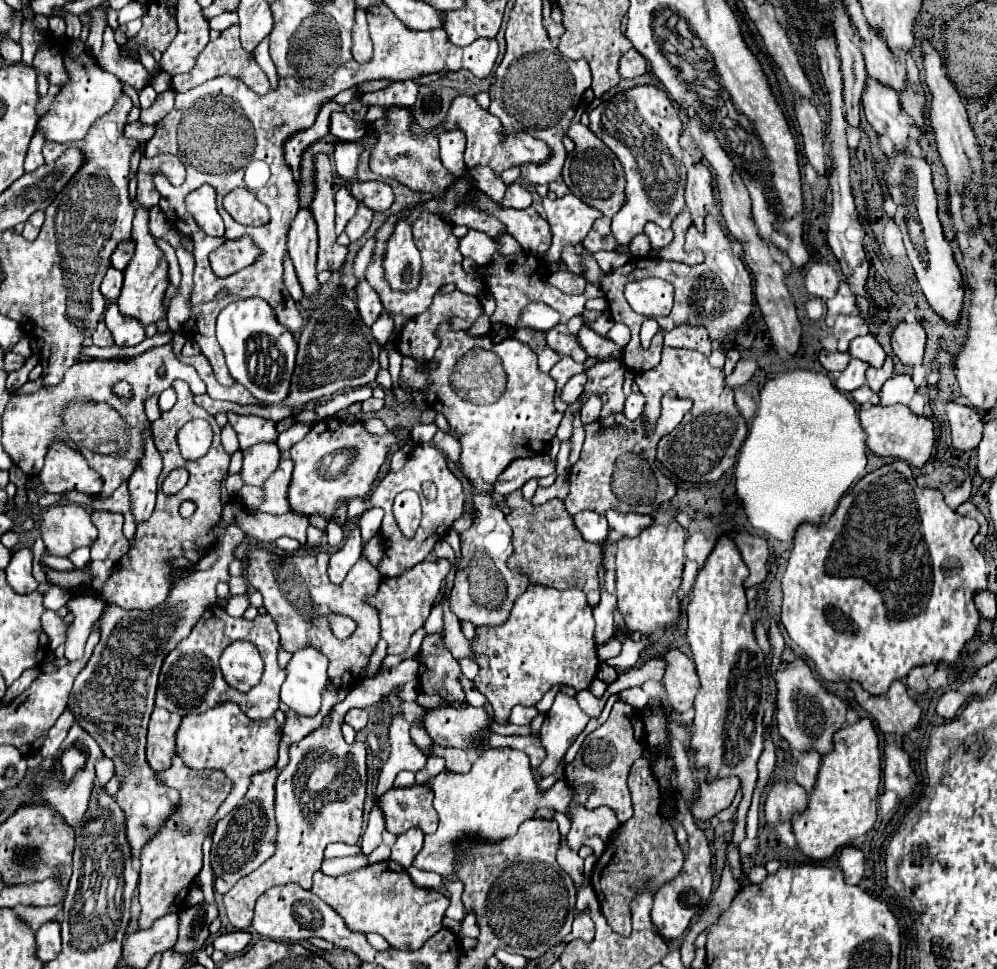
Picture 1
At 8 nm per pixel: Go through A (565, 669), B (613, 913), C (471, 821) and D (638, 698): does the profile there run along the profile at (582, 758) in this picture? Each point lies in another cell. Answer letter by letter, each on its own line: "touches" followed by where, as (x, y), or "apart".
A: apart
B: touches (629, 791)
C: touches (604, 807)
D: touches (631, 705)

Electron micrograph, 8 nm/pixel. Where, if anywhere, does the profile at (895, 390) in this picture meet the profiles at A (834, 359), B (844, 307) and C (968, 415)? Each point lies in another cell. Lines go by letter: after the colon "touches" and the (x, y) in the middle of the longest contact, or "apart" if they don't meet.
A: apart
B: apart
C: apart

